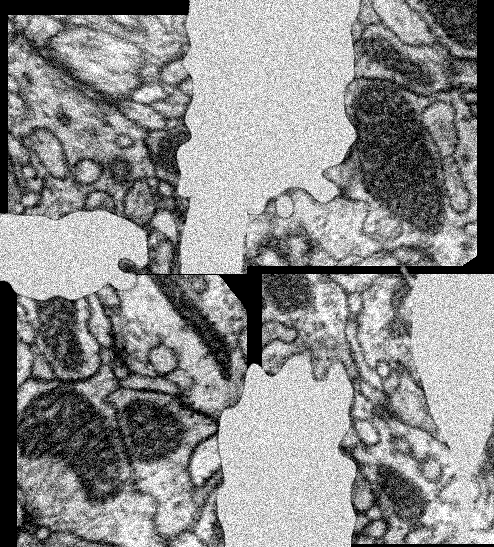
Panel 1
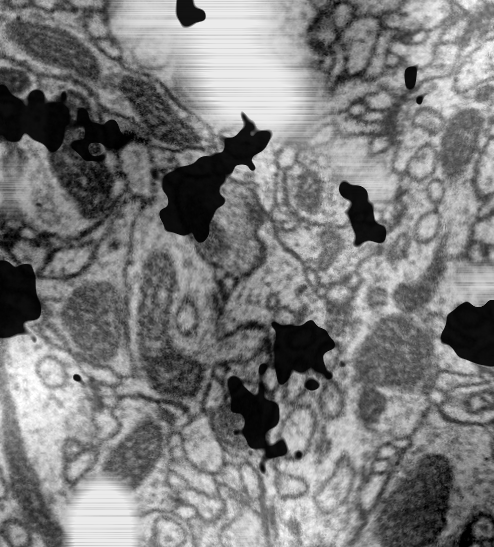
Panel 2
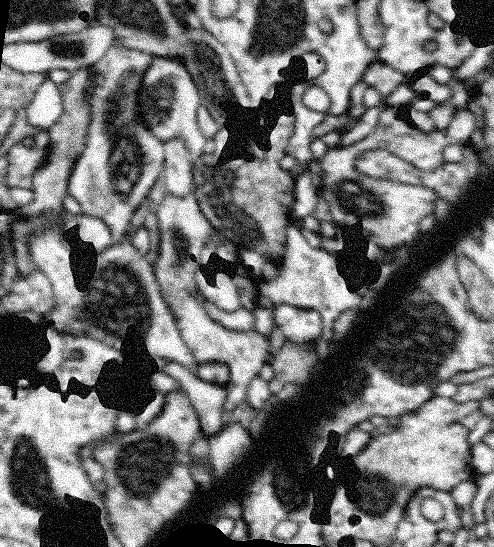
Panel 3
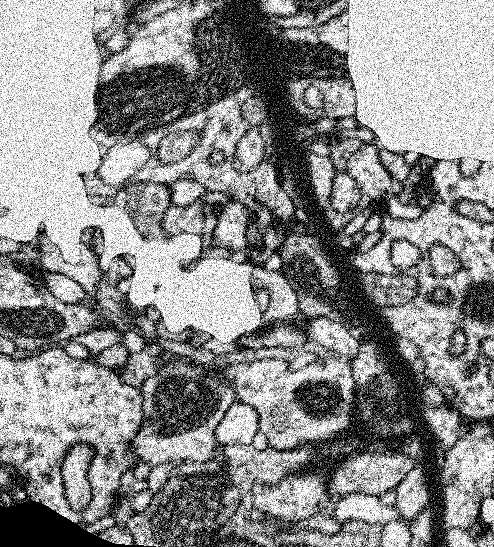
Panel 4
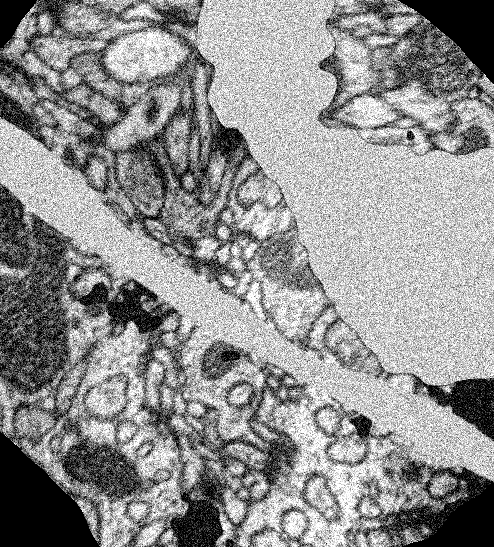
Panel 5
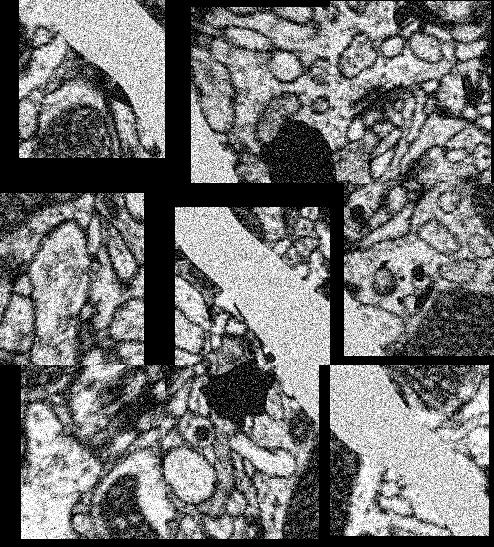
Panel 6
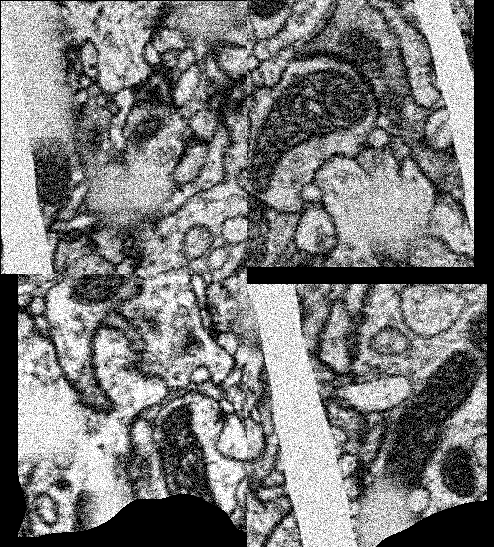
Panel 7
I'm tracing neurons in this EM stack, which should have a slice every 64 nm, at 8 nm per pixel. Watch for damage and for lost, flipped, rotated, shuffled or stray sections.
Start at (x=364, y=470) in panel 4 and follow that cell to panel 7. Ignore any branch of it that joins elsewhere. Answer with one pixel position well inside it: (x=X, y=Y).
(x=271, y=72)

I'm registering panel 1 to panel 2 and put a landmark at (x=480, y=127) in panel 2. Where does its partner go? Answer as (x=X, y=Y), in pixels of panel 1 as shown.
(x=395, y=509)

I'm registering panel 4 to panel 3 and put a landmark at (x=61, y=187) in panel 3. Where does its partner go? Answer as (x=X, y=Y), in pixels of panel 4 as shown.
(x=274, y=463)

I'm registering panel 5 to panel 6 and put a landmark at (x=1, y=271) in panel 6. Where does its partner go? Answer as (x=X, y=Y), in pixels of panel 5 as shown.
(x=432, y=114)

